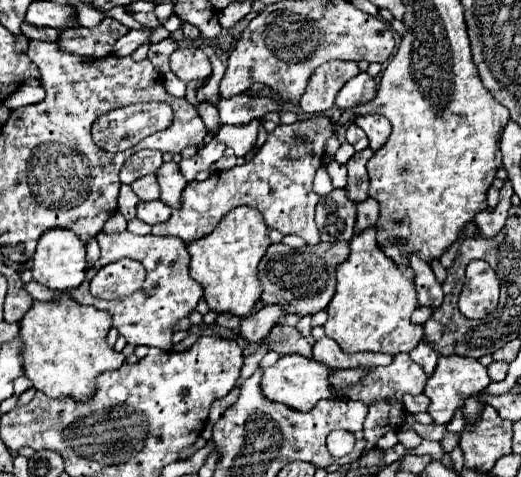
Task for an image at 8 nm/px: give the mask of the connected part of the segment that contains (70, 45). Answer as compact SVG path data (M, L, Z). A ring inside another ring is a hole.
M104 18L94 28L66 28L60 30L60 36L56 44L62 52L78 54L78 56L94 56L94 58L106 58L120 36L124 36L128 28L114 18Z

